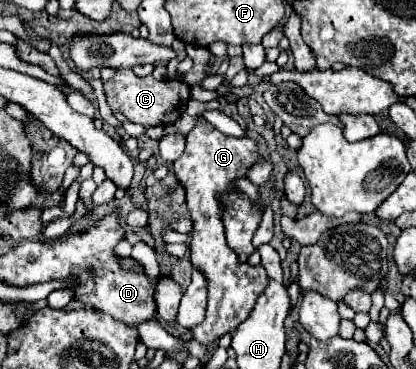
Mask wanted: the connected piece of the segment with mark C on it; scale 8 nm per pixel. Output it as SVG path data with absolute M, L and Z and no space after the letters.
M118 69L116 75L104 85L108 105L112 111L120 111L128 117L132 123L140 123L144 127L154 127L154 125L172 125L174 121L180 119L184 113L188 101L190 101L190 85L178 79L154 79L152 75L148 77L138 77L132 69Z

